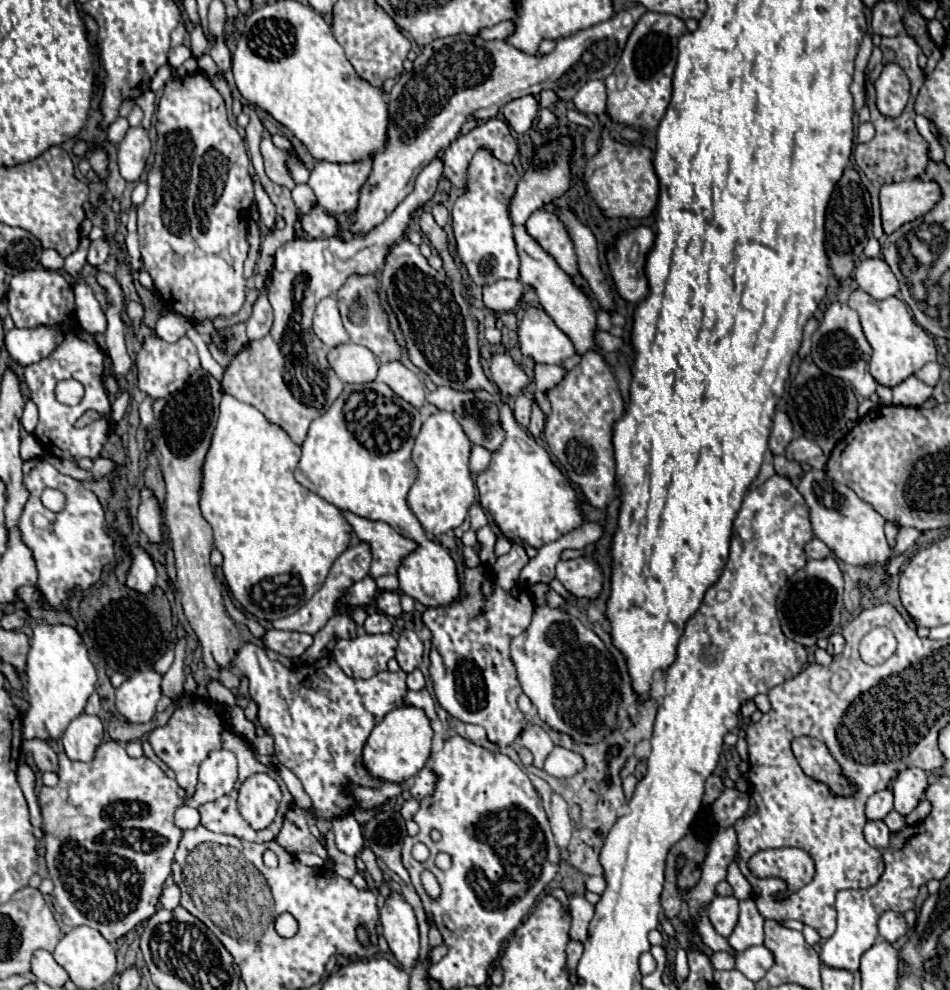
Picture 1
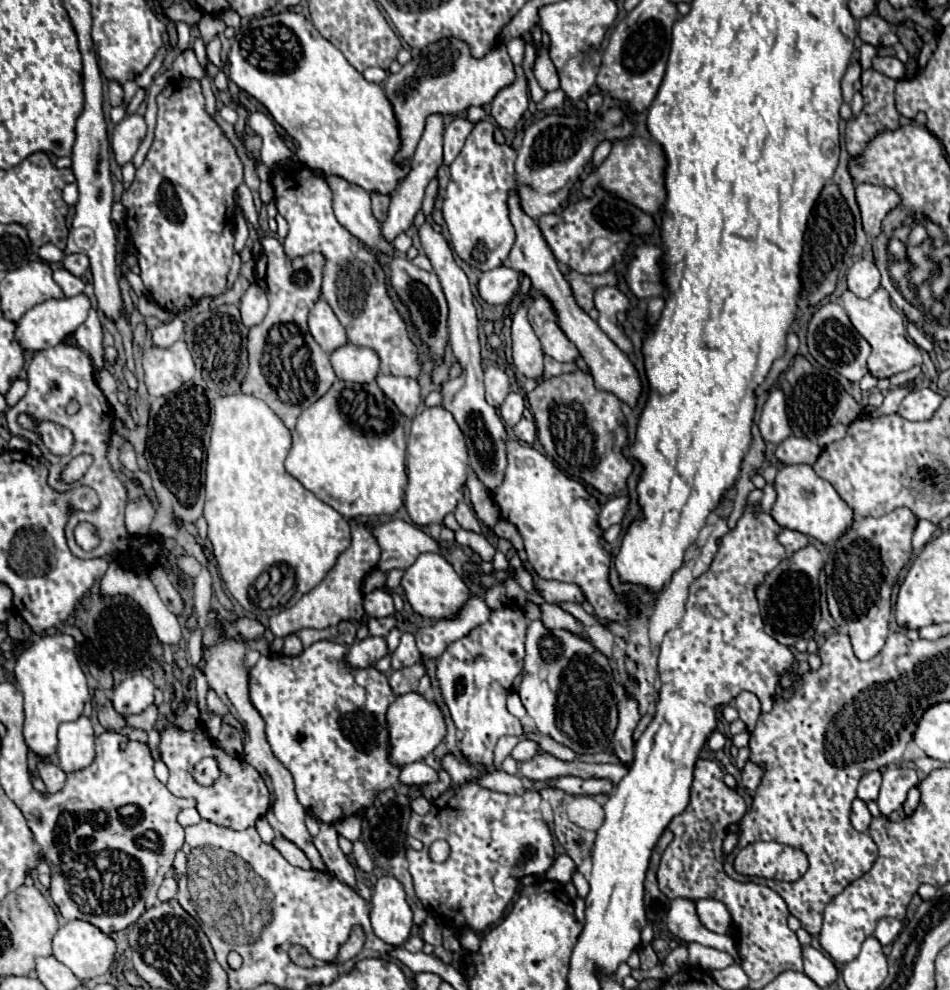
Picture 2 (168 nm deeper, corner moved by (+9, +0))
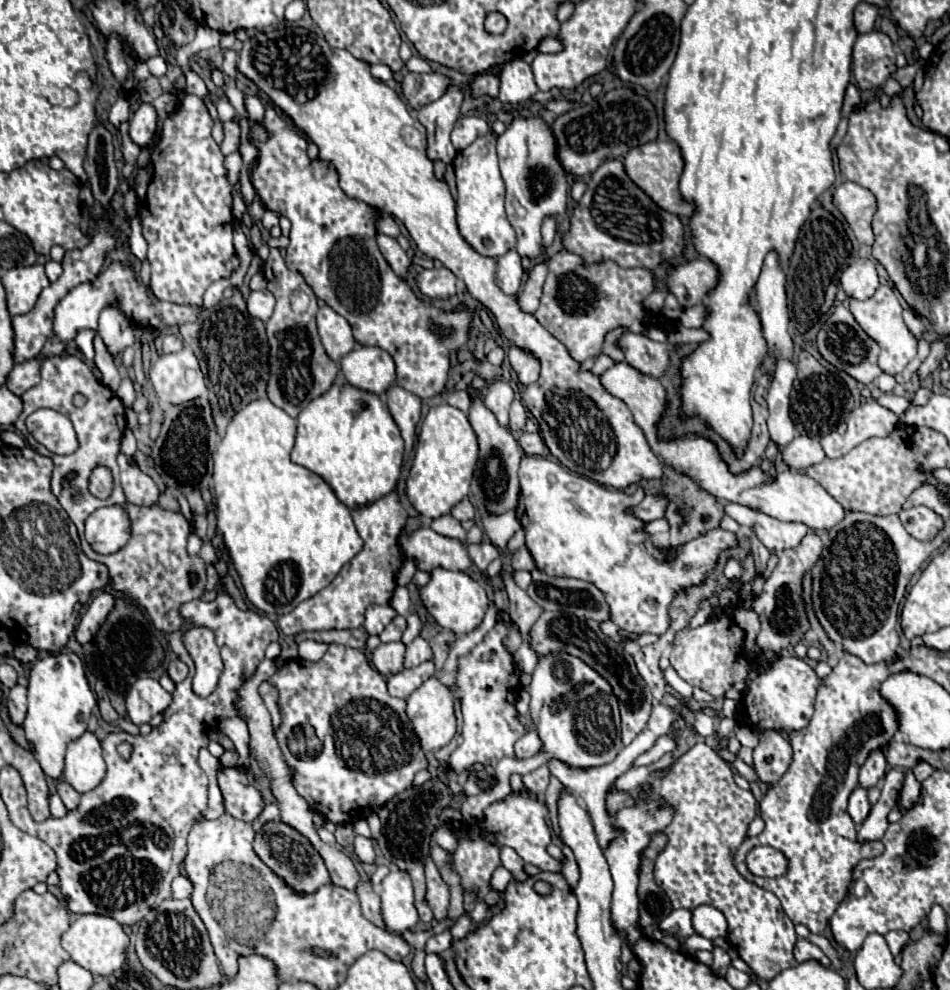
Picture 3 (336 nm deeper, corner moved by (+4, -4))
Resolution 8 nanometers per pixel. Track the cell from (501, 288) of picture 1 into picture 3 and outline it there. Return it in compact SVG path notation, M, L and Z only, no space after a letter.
M510 250L506 256L498 258L498 268L496 268L496 284L504 294L514 296L520 290L524 270L520 266L520 256L518 252Z

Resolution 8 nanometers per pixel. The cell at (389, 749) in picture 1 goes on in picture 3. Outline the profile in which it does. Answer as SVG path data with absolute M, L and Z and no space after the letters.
M434 676L426 680L420 688L416 688L406 700L406 714L412 722L414 734L420 740L420 748L424 752L434 752L444 748L456 734L456 718L454 718L454 694Z

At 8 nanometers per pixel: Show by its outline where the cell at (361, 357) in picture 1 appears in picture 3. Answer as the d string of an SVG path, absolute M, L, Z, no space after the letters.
M356 346L340 360L340 370L352 386L366 392L384 394L394 384L394 360L382 348Z

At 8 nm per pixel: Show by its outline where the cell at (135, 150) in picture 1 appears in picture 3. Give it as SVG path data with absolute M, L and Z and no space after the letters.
M140 104L140 108L134 112L130 120L130 140L138 144L140 148L148 146L156 132L156 110L152 104Z

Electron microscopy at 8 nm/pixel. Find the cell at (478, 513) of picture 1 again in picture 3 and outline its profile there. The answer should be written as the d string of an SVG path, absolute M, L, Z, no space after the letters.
M466 498L466 500L462 500L450 514L452 514L456 520L462 522L462 520L472 520L474 514L476 514L476 510L474 510L474 506L470 504L470 500Z

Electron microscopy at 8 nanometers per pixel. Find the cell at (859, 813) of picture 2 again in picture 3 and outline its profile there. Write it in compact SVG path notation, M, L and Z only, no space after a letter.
M856 788L848 800L848 814L852 816L852 820L860 826L866 816L870 814L870 802L868 802L868 794L864 788Z

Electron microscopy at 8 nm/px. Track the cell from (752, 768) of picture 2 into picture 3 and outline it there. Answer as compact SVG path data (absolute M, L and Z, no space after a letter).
M762 730L758 732L758 740L752 768L760 782L772 784L780 780L790 766L790 744L778 730Z

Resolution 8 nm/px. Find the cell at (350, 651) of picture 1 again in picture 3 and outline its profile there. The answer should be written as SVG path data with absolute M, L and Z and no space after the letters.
M390 642L390 644L380 644L376 650L372 650L370 660L376 666L376 670L382 676L398 674L402 670L404 662L404 650L406 646L402 642Z

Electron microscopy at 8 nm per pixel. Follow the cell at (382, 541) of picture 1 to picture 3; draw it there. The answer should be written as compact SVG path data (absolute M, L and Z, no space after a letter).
M418 528L412 534L400 534L400 548L406 558L414 558L418 570L432 572L434 568L466 570L472 560L462 542L444 538L432 528Z

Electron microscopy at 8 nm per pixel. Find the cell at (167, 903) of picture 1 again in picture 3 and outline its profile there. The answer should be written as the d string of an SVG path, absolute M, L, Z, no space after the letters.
M176 876L172 882L172 898L188 898L192 894L192 884L186 876Z

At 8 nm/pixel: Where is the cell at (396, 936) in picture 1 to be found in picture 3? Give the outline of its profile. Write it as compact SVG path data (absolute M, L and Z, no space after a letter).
M392 868L392 872L382 880L380 888L382 888L380 912L384 918L386 930L398 936L404 934L406 930L412 930L418 924L418 910L414 906L410 876L398 868Z

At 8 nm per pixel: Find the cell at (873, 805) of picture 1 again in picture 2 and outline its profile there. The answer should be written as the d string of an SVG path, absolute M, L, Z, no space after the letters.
M865 772L865 776L861 778L861 784L857 788L857 796L865 802L869 800L877 800L879 794L879 786L881 786L881 772Z

